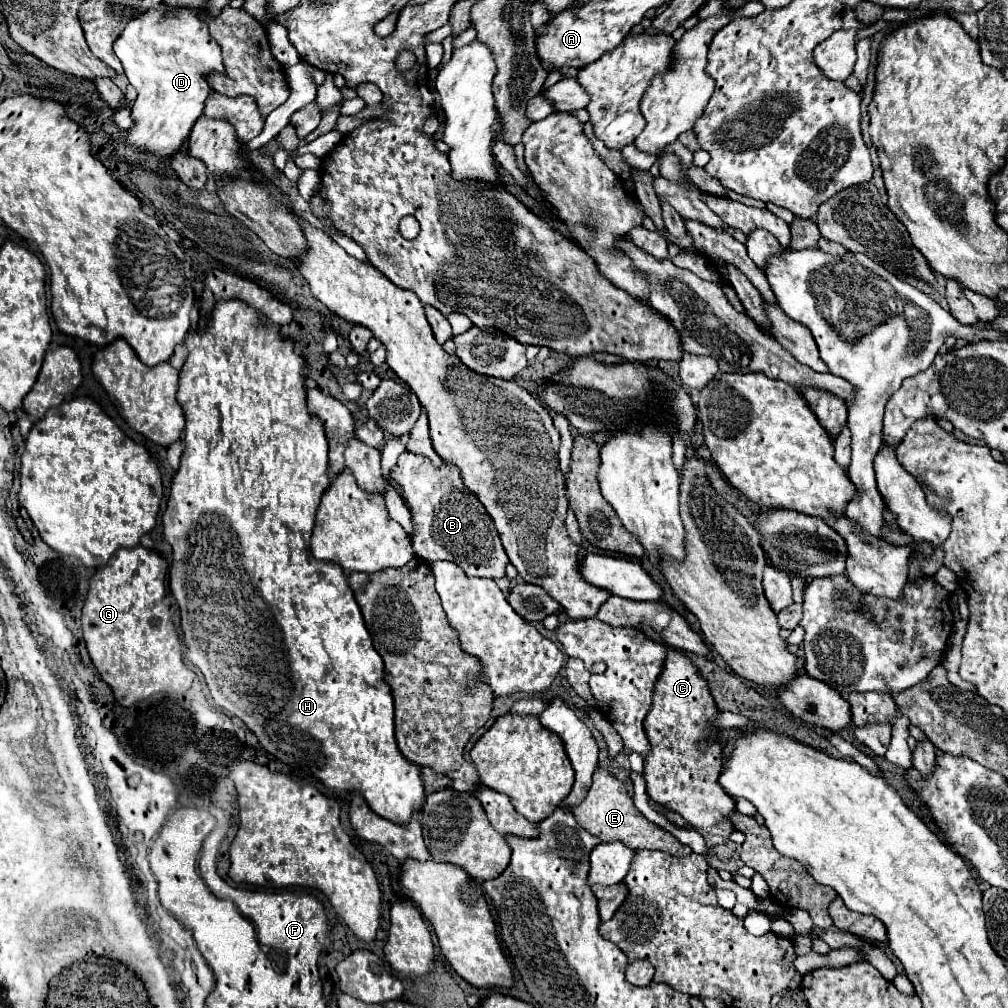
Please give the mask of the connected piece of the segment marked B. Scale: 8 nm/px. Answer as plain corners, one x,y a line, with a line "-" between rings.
403,451
399,455
399,461
391,473
393,481
401,487
403,491
403,499
409,505
411,511
411,523
413,523
413,537
411,537
411,545
413,551
425,559
425,561
453,561
459,567
465,569
467,575
471,577
491,577
491,579
499,579
505,575
505,565
509,563
505,549
499,541
497,529
491,521
491,517
487,515
485,507
479,503
479,499
463,485
459,469
455,465
443,465
443,467
435,467
427,457
415,455
411,451

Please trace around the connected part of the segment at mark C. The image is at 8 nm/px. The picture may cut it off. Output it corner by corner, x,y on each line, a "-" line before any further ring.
669,649
663,673
655,685
653,707
643,723
651,745
649,753
645,755
647,795
653,803
681,815
693,829
729,837
735,831
731,815
737,809
735,799
729,797
717,783
721,771
721,745
713,743
705,755
701,755
697,747
703,731
711,733
715,729
711,723
715,713
715,701
697,667
691,665
683,653

